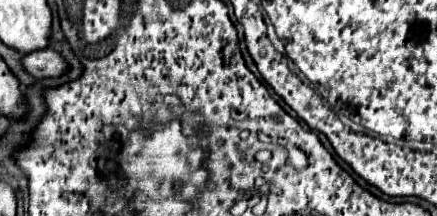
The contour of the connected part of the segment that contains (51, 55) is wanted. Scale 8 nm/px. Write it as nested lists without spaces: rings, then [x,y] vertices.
[[[44,47],[22,55],[22,67],[36,79],[58,77],[66,71],[66,61],[52,47]]]

